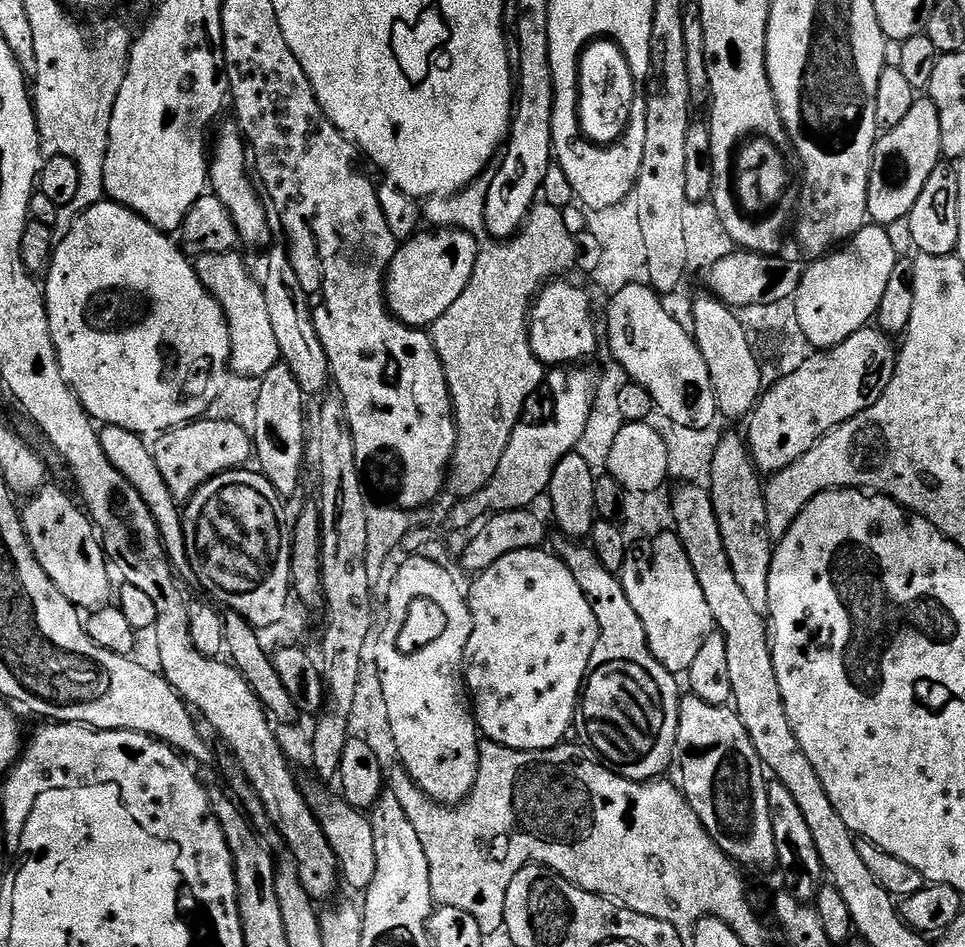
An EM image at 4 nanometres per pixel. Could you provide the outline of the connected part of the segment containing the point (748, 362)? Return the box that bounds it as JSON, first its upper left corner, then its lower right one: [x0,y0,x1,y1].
[692,294,762,421]

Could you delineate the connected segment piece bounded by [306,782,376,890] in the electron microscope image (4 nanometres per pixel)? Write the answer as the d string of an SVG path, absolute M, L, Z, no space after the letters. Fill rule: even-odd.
M316 782L312 789L307 789L306 799L312 807L312 813L316 815L317 822L322 826L326 838L336 855L338 871L345 885L352 888L367 890L370 882L374 882L374 866L376 855L374 854L374 830L372 821L359 808L352 808L347 800L339 795L331 796L324 788L325 785Z

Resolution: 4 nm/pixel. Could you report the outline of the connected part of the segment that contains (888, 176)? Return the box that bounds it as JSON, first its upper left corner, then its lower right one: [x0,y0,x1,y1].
[867,96,942,226]

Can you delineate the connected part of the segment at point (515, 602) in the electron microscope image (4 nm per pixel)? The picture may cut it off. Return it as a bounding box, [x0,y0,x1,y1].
[464,548,598,750]

